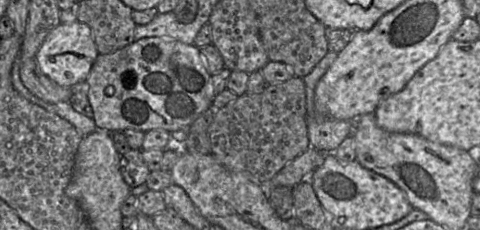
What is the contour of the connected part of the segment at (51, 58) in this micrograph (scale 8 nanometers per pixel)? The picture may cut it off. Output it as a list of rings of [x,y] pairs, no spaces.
[[[78,20],[72,23],[60,23],[45,38],[38,50],[35,61],[41,72],[64,87],[86,81],[91,68],[99,55],[91,28]]]

